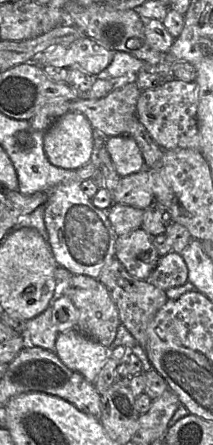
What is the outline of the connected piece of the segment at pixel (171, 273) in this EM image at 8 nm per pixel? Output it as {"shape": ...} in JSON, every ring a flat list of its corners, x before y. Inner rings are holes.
{"shape":[[171,251,160,257,146,281,163,291,184,285,188,281,186,262,181,254]]}

